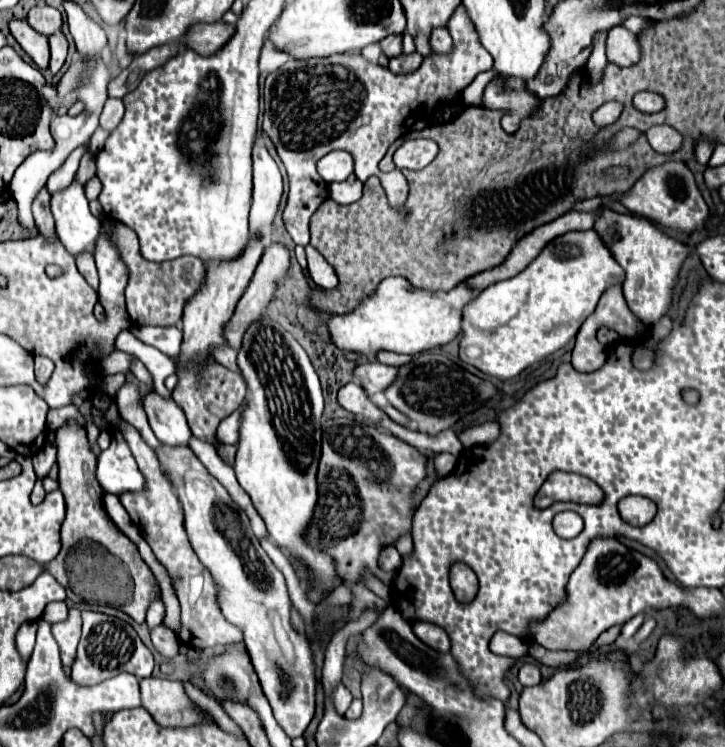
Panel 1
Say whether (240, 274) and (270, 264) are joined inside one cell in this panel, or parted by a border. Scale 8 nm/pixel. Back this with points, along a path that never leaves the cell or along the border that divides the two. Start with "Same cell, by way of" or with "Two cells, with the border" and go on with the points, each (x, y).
Two cells, with the border (227, 345), (223, 335), (224, 326), (227, 325), (240, 298), (244, 295), (267, 244)

